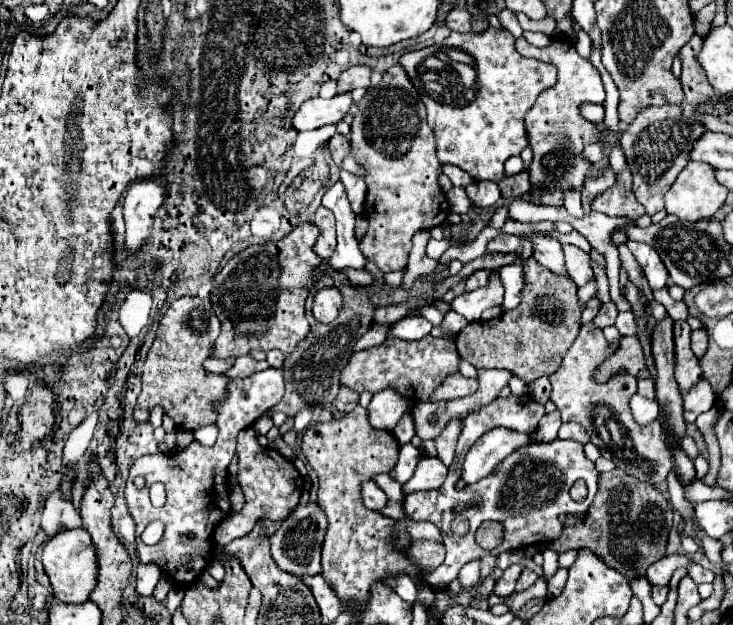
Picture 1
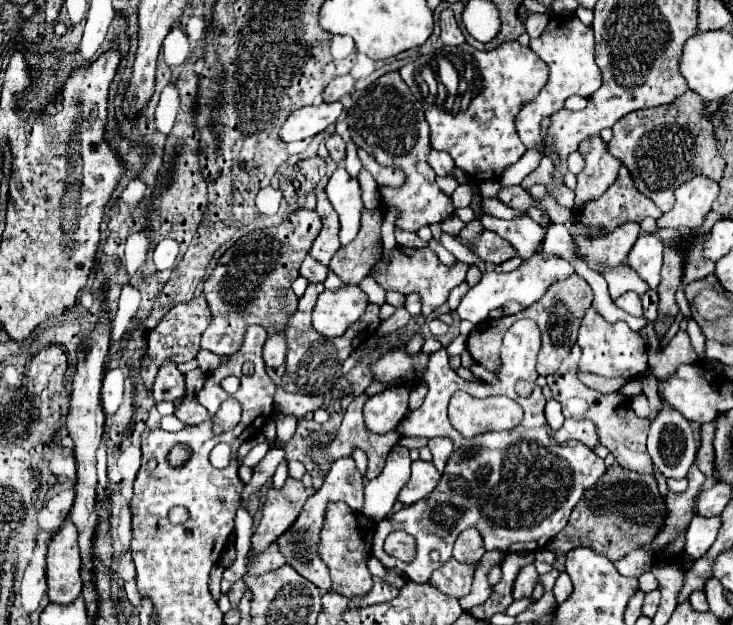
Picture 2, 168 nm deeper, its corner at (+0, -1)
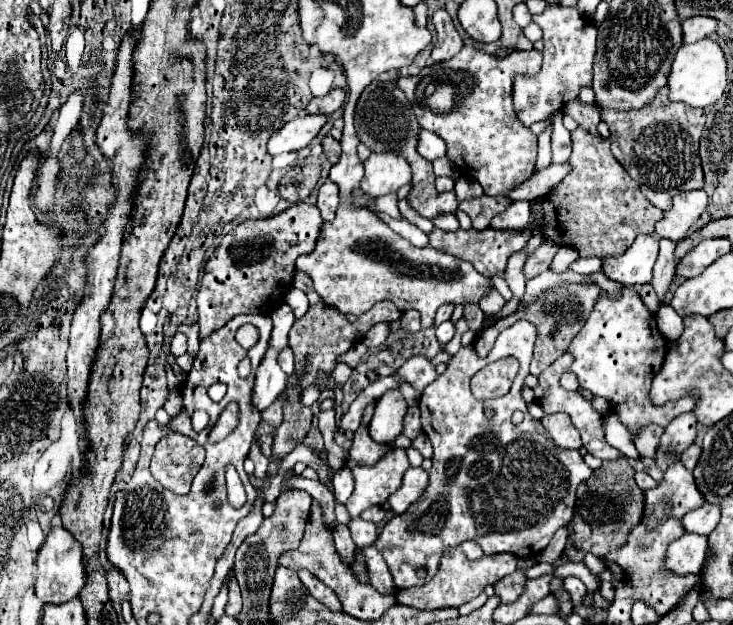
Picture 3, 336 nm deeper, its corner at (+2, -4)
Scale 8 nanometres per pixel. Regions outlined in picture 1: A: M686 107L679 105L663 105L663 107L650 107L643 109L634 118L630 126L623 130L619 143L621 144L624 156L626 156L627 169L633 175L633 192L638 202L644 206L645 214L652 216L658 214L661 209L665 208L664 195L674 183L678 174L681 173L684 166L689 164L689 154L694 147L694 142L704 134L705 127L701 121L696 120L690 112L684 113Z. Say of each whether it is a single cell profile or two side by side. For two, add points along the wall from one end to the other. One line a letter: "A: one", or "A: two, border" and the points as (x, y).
A: one

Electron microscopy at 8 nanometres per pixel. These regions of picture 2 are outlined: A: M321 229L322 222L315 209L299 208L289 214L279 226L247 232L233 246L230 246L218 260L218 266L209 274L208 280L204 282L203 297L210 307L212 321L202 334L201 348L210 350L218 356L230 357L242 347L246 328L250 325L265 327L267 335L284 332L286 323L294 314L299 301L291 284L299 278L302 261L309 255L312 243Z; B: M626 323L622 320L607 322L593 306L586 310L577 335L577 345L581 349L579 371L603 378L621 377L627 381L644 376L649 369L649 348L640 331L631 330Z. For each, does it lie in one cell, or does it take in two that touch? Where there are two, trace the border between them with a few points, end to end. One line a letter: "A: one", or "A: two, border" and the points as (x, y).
A: one
B: one

